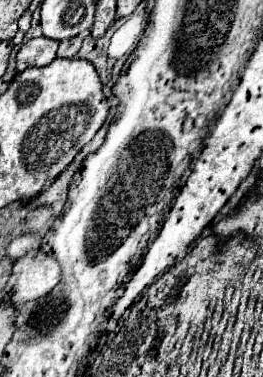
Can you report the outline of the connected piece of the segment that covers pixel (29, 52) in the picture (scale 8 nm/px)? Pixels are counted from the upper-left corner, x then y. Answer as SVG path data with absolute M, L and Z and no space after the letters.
M46 37L30 39L16 53L16 71L22 73L28 67L50 65L52 59L56 57L56 49L58 49L58 43L54 39L52 41Z

